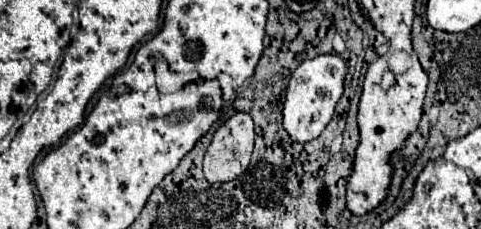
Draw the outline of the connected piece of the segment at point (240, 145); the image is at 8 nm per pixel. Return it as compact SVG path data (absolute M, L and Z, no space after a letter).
M235 112L213 134L203 160L209 182L229 182L243 174L253 152L253 120L247 112Z

